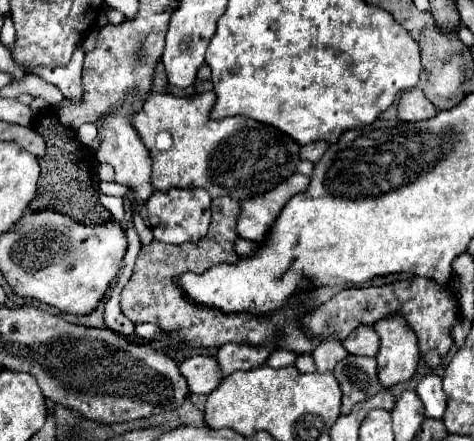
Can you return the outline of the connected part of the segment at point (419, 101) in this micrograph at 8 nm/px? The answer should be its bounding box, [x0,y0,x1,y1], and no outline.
[398,89,438,121]

